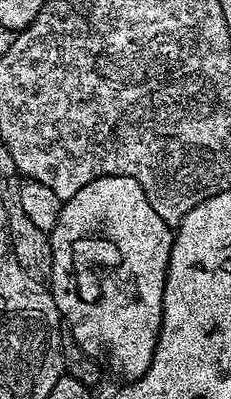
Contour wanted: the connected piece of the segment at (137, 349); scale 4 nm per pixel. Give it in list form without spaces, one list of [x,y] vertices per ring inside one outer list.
[[[113,175],[112,177],[102,177],[101,179],[93,179],[93,183],[85,183],[85,187],[81,187],[81,191],[77,191],[77,195],[73,195],[68,201],[63,202],[63,210],[61,215],[57,219],[57,227],[53,227],[49,234],[49,240],[51,242],[51,250],[53,251],[53,271],[51,272],[51,280],[49,282],[49,288],[51,291],[51,298],[57,303],[57,311],[60,318],[65,322],[66,328],[73,335],[73,339],[81,347],[81,351],[85,351],[85,355],[89,355],[93,360],[99,362],[100,366],[104,370],[107,369],[115,377],[120,377],[120,382],[123,383],[138,383],[142,377],[147,376],[149,367],[153,363],[153,355],[155,354],[155,348],[157,347],[157,339],[159,338],[159,332],[161,331],[161,323],[163,322],[163,300],[165,299],[165,279],[167,278],[167,268],[169,267],[169,255],[171,254],[171,248],[175,242],[175,234],[172,226],[165,223],[165,219],[161,219],[161,215],[157,215],[157,211],[153,211],[153,203],[149,203],[149,199],[145,195],[145,191],[141,187],[141,183],[137,183],[137,179],[129,179],[125,175]]]

